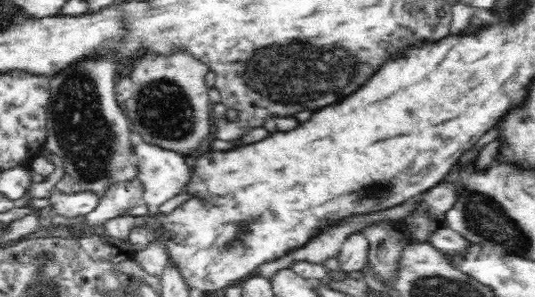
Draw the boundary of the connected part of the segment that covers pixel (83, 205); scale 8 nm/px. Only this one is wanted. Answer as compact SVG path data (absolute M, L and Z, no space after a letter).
M57 187L49 195L49 203L51 203L52 213L63 215L63 217L74 218L77 216L86 216L93 211L99 195L94 191L63 191Z

